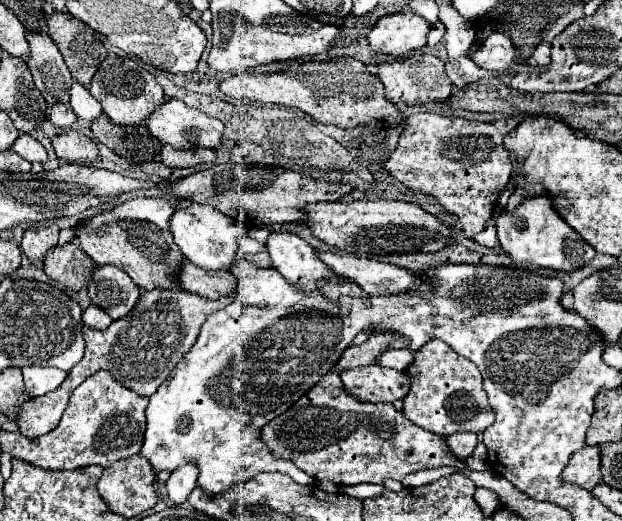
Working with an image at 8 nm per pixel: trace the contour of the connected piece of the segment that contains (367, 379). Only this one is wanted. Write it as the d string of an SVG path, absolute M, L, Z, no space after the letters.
M379 365L355 367L341 371L341 381L345 389L361 401L397 401L409 393L409 375L405 371L387 369Z

